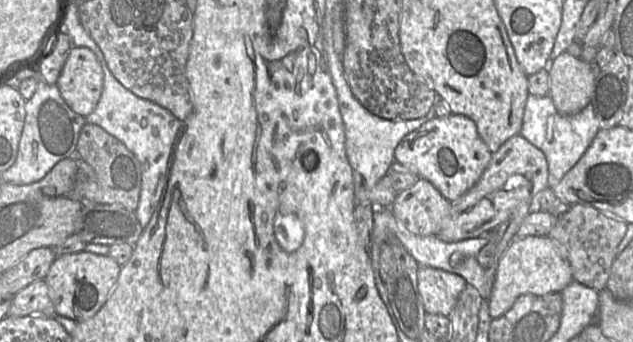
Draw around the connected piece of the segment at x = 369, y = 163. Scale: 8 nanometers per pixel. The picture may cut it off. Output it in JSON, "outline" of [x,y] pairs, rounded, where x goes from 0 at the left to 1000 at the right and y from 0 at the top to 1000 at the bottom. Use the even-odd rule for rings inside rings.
{"outline":[[[510,53],[510,158],[515,196],[518,199],[526,251],[529,257],[536,325],[543,365],[545,439],[548,465],[559,506],[564,512],[567,532],[570,532],[578,547],[588,547],[603,518],[610,512],[613,491],[622,474],[622,439],[626,427],[630,421],[630,415],[637,406],[637,401],[640,401],[643,392],[662,374],[667,363],[687,342],[687,310],[684,304],[682,313],[678,319],[678,327],[670,342],[651,351],[613,351],[597,342],[583,327],[580,319],[577,319],[569,304],[569,298],[561,287],[551,254],[551,246],[542,208],[539,170],[529,152],[528,143],[524,114],[524,85],[523,79],[512,79],[512,53]]]}

